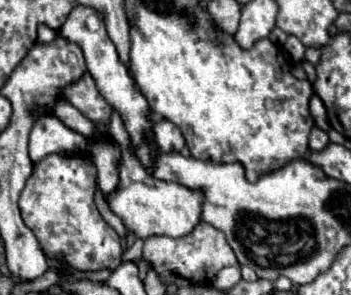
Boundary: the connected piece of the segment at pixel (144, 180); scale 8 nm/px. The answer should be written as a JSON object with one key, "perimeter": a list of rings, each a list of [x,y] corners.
{"perimeter":[[[112,112],[108,132],[120,144],[124,160],[120,168],[120,184],[106,200],[110,210],[118,214],[126,228],[132,230],[138,238],[146,240],[150,236],[188,236],[202,222],[202,212],[198,212],[198,208],[202,208],[202,196],[198,196],[198,192],[190,192],[190,188],[182,188],[182,184],[166,184],[164,180],[154,180],[132,156],[126,128],[122,128],[122,116],[118,116],[118,112]]]}

